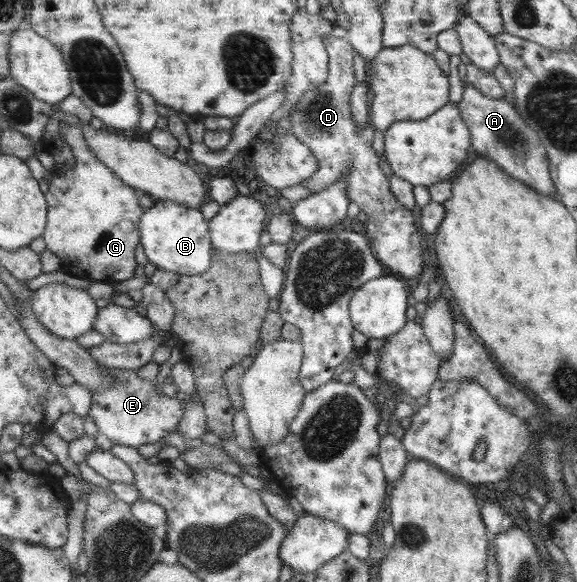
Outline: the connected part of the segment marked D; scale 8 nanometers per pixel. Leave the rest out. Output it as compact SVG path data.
M328 34L326 37L326 48L329 53L329 76L319 87L304 94L302 101L293 109L290 116L290 131L310 147L314 157L319 160L318 171L302 183L311 190L311 194L317 194L336 183L336 180L344 178L347 181L348 197L355 202L368 217L366 237L372 241L372 249L376 252L380 261L384 262L390 269L391 274L405 276L412 282L416 280L416 275L422 271L422 257L420 257L420 235L414 227L414 217L412 211L406 209L398 198L394 195L390 187L389 178L380 169L380 155L372 149L372 139L374 131L372 127L364 129L355 121L351 108L351 97L357 86L356 75L354 75L354 57L356 57L355 46L346 37L338 38Z

